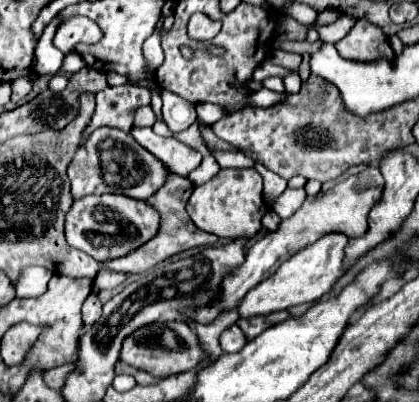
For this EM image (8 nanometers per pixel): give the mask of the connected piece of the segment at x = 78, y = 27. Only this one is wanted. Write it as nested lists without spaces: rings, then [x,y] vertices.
[[[74,16],[62,23],[54,36],[54,46],[62,54],[72,54],[74,46],[80,42],[96,44],[102,38],[102,30],[96,23],[83,16]]]

